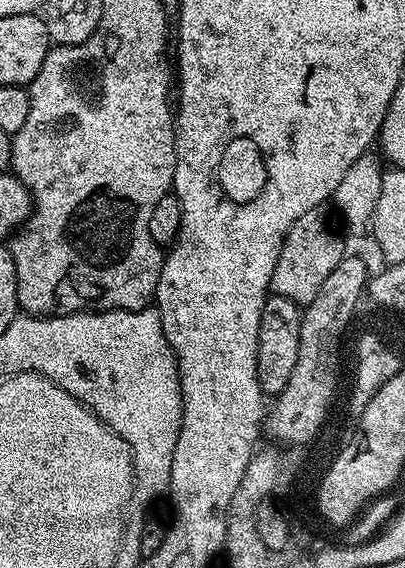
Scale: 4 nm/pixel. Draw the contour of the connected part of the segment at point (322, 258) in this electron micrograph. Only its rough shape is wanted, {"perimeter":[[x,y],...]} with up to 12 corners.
{"perimeter":[[326,204],[286,234],[269,291],[305,306],[340,266]]}

